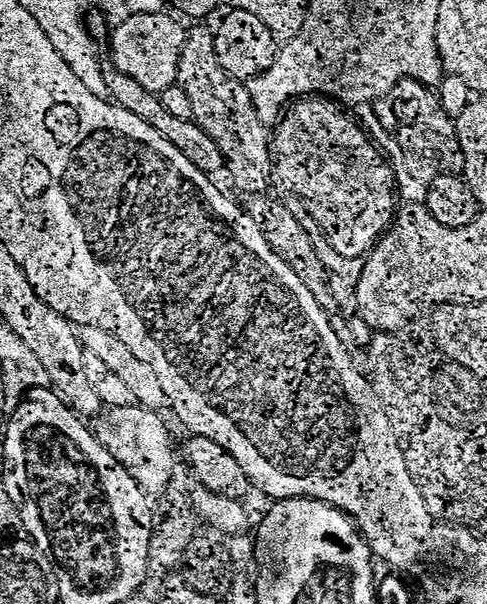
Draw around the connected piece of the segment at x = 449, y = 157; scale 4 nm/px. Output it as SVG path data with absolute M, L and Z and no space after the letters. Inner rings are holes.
M404 80L396 83L392 91L381 98L380 106L390 118L387 119L382 113L370 113L364 120L365 128L369 136L379 139L387 133L394 137L386 145L390 152L389 160L402 173L407 173L414 181L428 183L432 179L443 175L458 175L463 171L464 149L463 142L458 136L458 126L455 118L446 114L444 106L438 102L438 97L433 88L428 85L421 85L418 81ZM462 144L462 145L461 145ZM394 161L395 162L394 162Z

